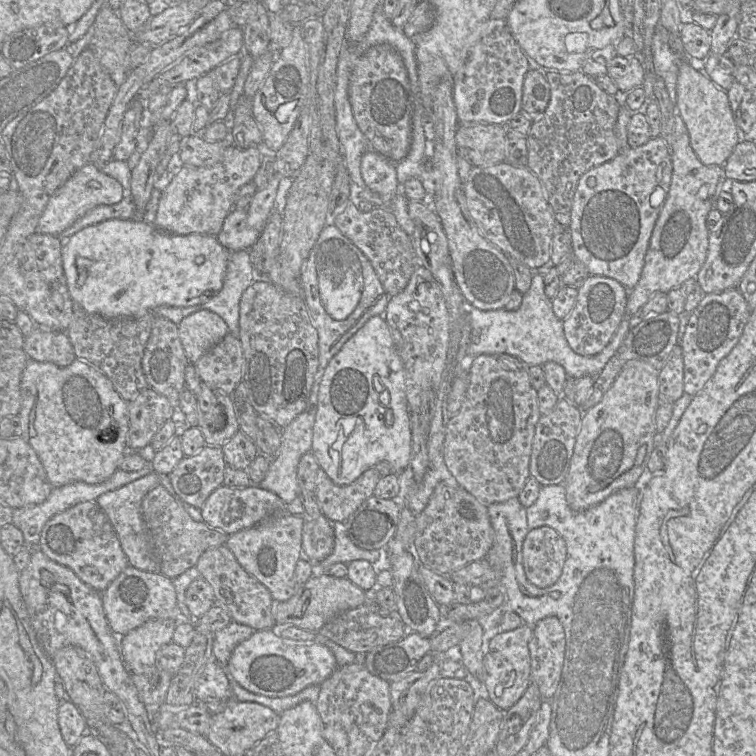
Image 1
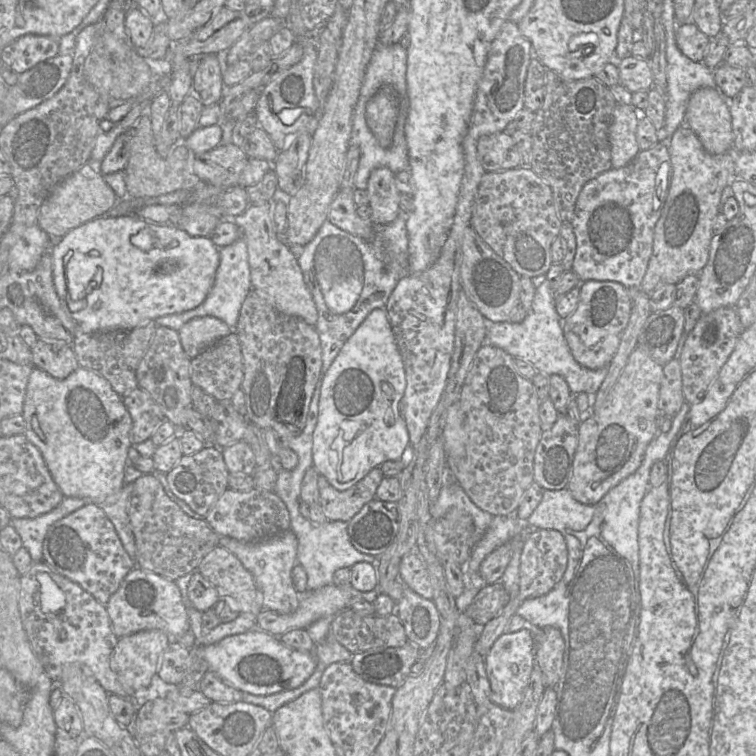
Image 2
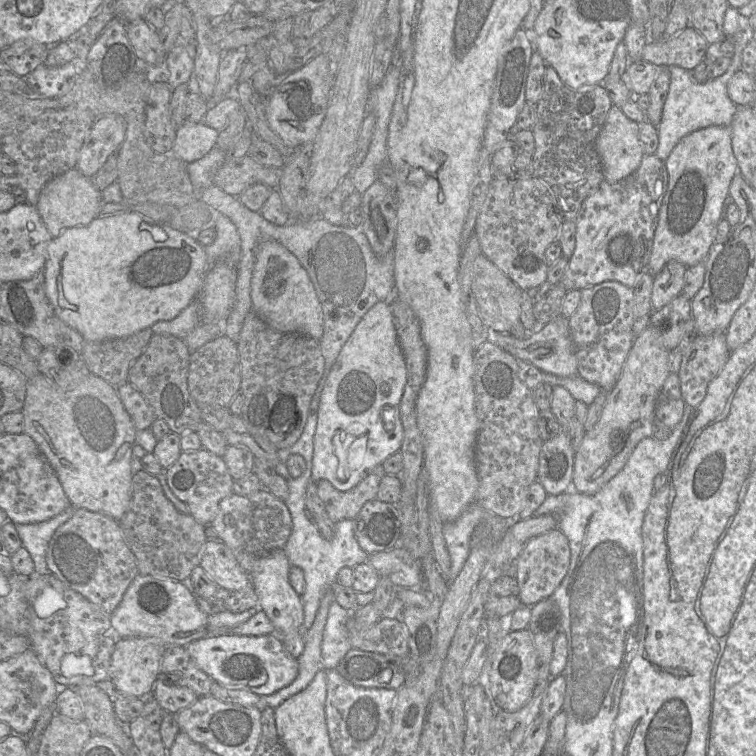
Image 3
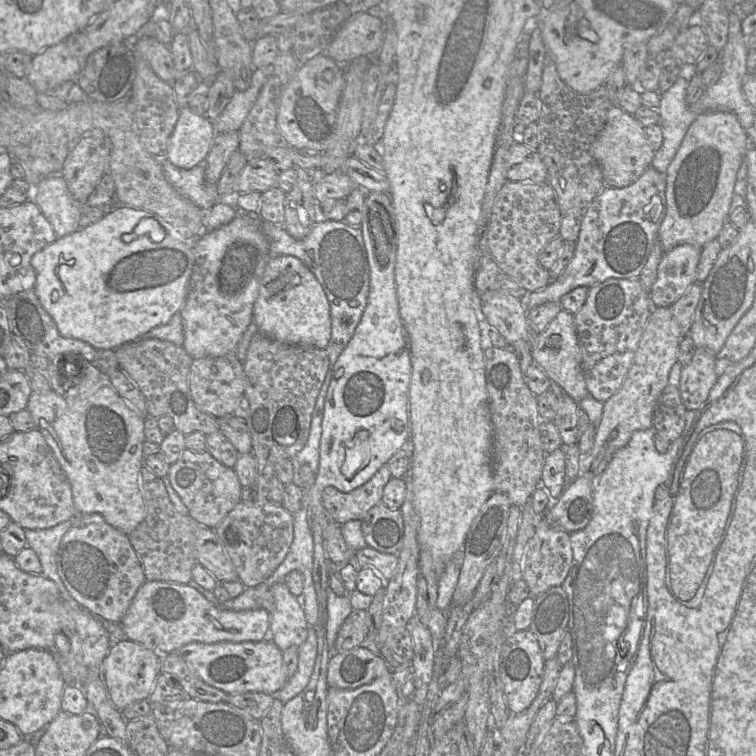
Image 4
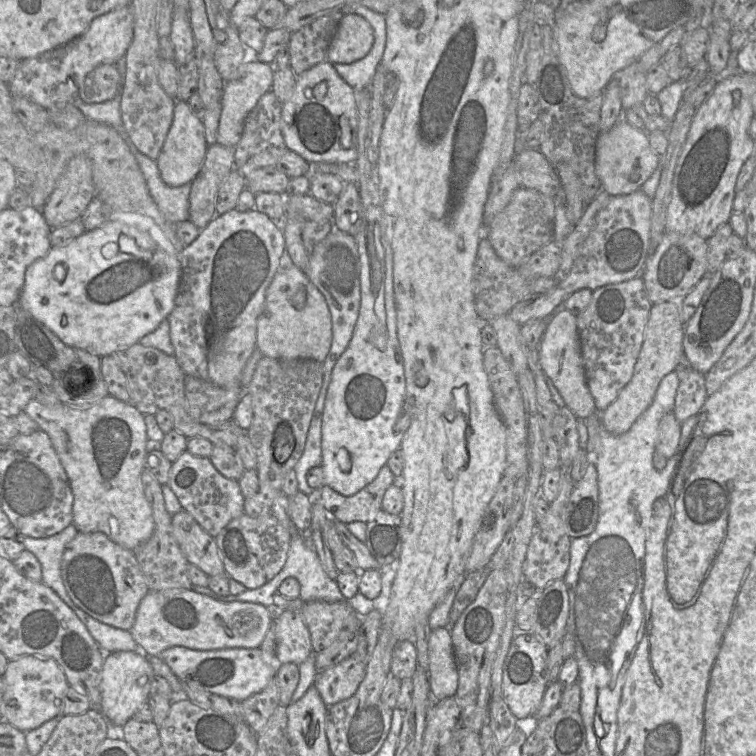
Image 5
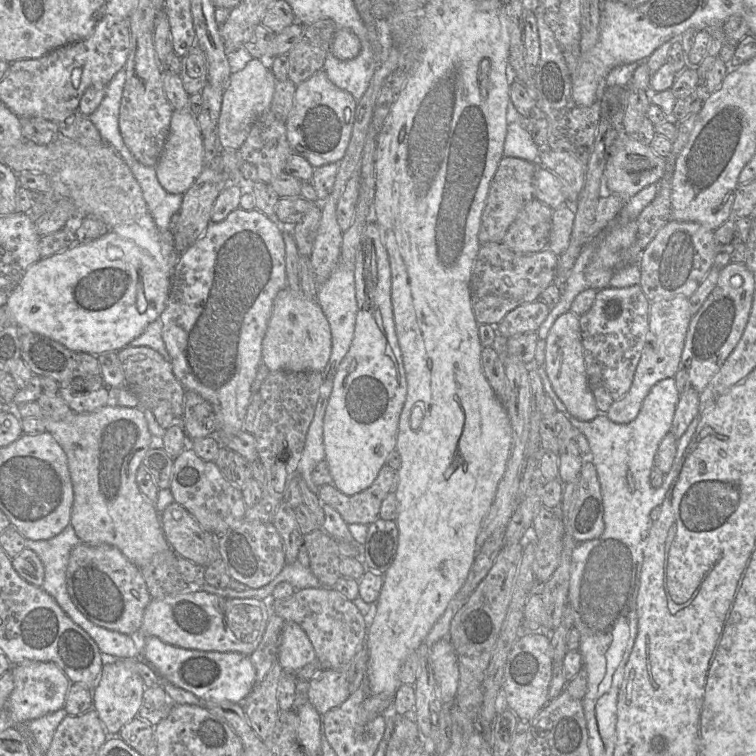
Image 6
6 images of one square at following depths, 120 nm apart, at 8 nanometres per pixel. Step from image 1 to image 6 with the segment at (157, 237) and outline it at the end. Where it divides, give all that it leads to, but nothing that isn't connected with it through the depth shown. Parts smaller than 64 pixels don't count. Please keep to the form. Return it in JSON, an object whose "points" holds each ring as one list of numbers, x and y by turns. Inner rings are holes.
{"points":[[110,229,99,239,86,244,75,243,33,263,9,295,4,307,20,330,46,336,72,351,99,356,124,349,151,322,159,319,168,299,171,279,172,275,162,271,147,251],[138,299,146,300,144,313,137,309]]}

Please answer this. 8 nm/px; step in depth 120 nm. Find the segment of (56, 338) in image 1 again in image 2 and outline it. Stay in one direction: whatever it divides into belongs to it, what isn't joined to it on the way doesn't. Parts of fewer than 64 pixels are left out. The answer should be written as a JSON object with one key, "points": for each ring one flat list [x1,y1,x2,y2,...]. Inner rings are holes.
{"points":[[37,339,36,344,31,348,31,353,33,366,56,379,65,379,78,367,81,367,71,345,66,345,55,352,49,341]]}

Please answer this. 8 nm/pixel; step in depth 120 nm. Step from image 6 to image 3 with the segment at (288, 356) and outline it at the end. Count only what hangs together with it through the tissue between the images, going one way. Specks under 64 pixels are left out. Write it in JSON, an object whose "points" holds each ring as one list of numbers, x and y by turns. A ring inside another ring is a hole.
{"points":[[269,240,257,247,251,280,251,301,252,310,273,329,321,339,323,311,316,290,298,259,277,241]]}

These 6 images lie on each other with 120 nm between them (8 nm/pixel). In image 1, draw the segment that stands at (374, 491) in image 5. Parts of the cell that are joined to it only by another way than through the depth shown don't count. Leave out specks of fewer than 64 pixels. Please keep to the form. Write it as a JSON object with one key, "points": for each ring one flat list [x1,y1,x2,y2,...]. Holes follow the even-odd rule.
{"points":[[372,467,349,485,336,485,322,468,316,476,316,498,322,514,331,522,346,522,357,508,374,495,381,478]]}

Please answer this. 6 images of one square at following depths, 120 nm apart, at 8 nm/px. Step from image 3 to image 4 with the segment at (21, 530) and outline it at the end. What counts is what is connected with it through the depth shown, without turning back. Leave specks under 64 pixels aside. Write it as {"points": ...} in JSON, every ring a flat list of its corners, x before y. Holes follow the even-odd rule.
{"points":[[74,517,47,529,25,529,27,547,37,555,42,572,41,575,57,586,62,597,73,609,82,608,69,594,57,569,57,552,63,535,74,525]]}

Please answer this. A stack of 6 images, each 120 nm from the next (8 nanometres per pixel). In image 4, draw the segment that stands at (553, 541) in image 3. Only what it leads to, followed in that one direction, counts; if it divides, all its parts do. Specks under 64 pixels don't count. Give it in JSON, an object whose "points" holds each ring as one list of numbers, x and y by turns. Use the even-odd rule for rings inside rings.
{"points":[[545,514,537,515,535,533,528,540,522,557,522,578,529,587,529,597,537,597,551,587,561,586,570,571,572,561,570,533,550,527,545,521]]}

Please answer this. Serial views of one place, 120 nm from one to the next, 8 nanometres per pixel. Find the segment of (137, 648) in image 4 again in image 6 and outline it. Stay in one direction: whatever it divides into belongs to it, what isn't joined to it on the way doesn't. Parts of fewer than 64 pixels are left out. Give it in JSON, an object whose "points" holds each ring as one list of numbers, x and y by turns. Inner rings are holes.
{"points":[[106,659,102,671,92,689,93,709,96,710,109,736,118,736,121,729,138,716,143,705,143,692,146,686,135,671,122,659]]}

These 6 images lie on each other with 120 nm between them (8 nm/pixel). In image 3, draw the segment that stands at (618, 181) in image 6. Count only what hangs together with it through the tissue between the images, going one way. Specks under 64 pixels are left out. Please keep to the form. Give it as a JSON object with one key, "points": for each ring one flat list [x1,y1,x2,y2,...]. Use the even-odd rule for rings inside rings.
{"points":[[612,105,596,138,596,151,602,161,605,180,615,183,638,169,645,155,639,140,640,124]]}

